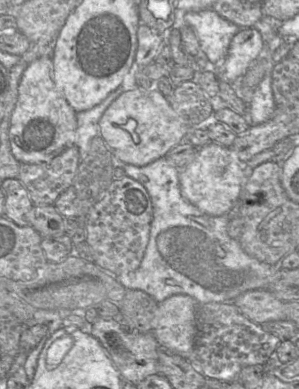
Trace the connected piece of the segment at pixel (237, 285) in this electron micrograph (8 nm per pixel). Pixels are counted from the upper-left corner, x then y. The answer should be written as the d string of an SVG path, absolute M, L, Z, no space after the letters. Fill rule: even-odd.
M112 154L113 170L123 167L125 175L140 182L148 191L153 217L149 242L137 270L117 276L127 290L141 290L158 303L178 294L189 295L198 304L231 302L247 291L266 289L279 265L259 261L247 254L237 239L228 234L229 214L210 216L186 201L180 191L180 170L166 157L145 166L126 164Z

